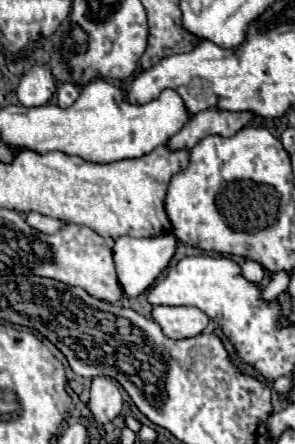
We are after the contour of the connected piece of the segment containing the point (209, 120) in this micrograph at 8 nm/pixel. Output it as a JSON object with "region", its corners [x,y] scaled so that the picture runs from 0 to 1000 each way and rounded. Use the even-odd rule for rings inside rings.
{"region":[[[705,245],[658,259],[590,309],[563,318],[563,331],[644,340],[685,309],[705,309],[705,304],[786,309],[841,273],[854,273],[854,255],[780,255],[780,250]]]}

